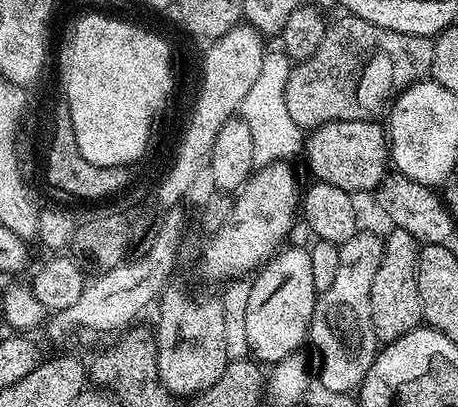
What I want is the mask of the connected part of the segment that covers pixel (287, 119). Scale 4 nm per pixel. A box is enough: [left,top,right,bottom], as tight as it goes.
[238,51,305,167]

